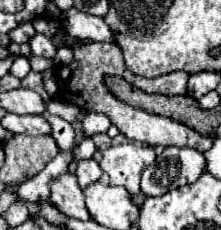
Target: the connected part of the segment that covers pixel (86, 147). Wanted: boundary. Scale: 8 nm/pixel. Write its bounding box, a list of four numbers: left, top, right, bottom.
[68,138,97,173]

